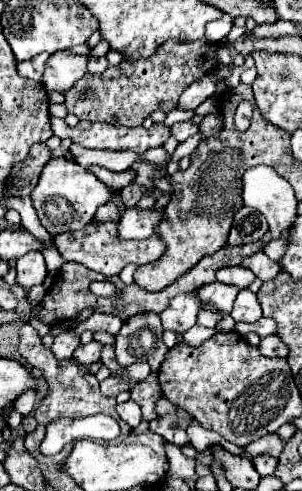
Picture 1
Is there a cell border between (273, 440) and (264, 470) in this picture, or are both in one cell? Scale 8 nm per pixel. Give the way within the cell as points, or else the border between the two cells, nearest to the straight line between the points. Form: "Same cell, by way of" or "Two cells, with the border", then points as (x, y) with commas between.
Two cells, with the border (251, 459), (262, 455), (272, 456), (278, 459)

